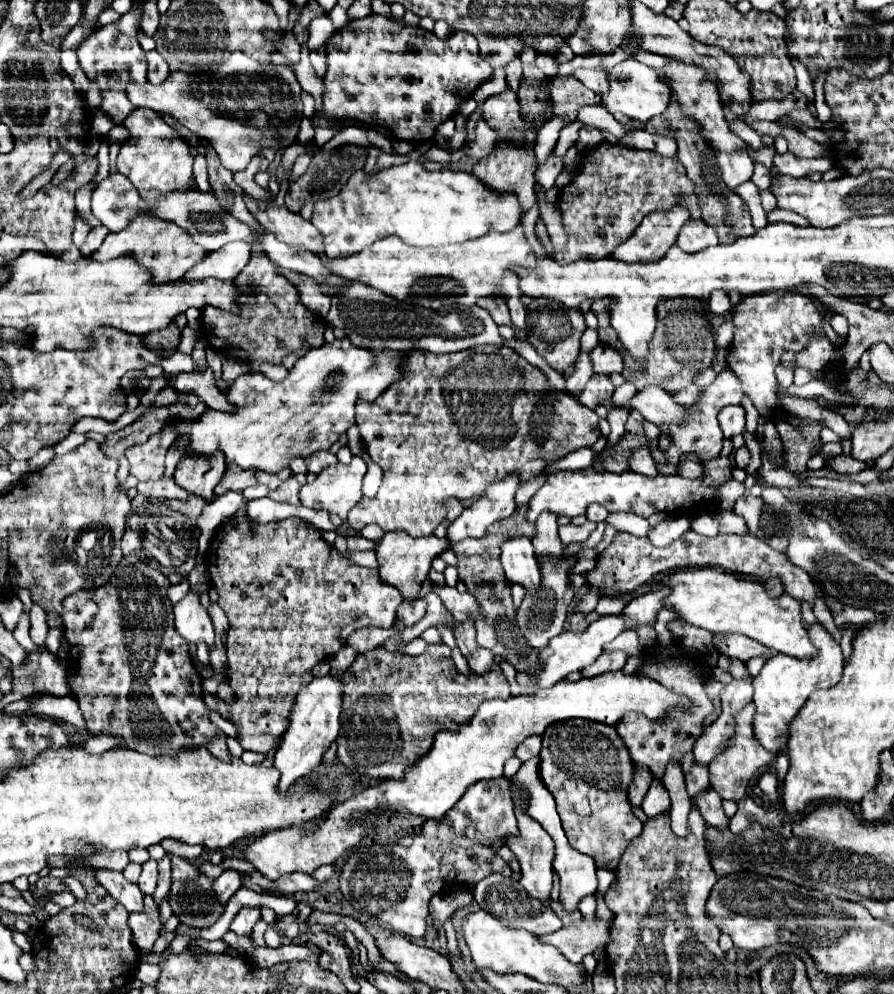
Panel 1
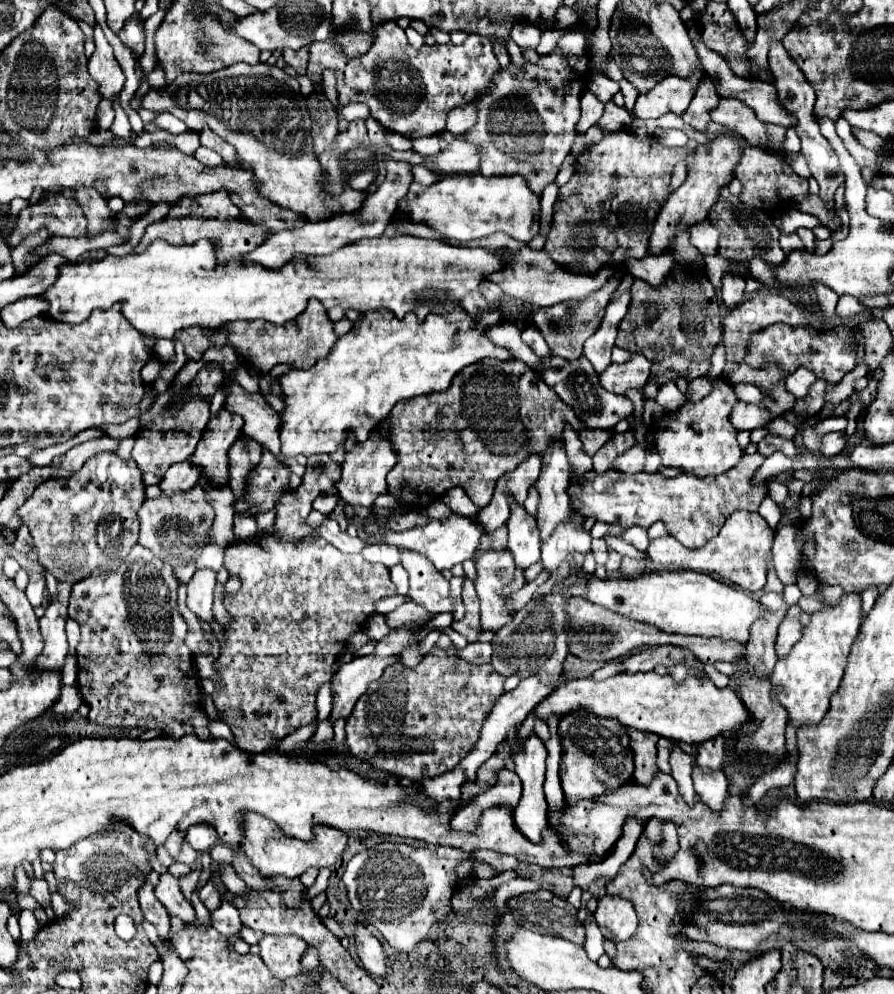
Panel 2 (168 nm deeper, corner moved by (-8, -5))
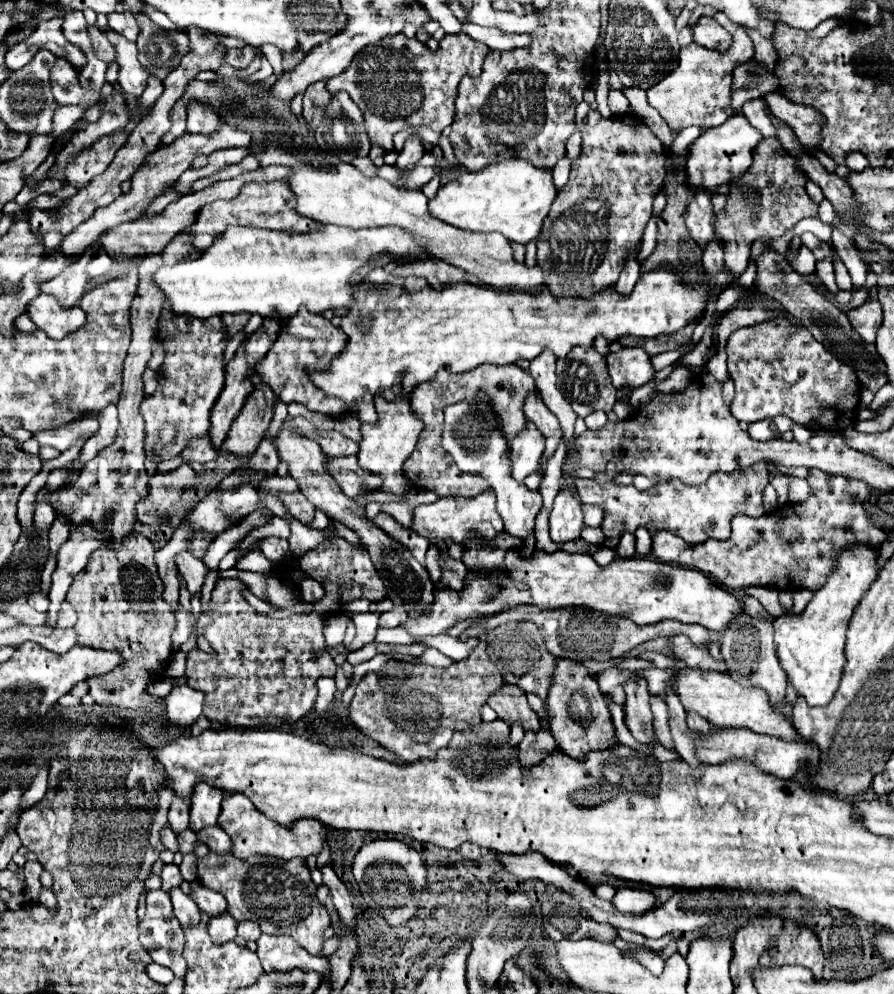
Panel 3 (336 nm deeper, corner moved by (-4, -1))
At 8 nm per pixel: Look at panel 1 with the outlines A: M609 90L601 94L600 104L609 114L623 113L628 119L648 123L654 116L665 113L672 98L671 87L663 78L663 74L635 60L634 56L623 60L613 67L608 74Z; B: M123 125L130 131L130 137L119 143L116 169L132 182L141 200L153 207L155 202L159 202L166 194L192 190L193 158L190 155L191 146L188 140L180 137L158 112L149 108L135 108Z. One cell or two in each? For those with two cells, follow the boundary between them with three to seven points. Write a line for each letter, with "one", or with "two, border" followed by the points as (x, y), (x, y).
A: one
B: one

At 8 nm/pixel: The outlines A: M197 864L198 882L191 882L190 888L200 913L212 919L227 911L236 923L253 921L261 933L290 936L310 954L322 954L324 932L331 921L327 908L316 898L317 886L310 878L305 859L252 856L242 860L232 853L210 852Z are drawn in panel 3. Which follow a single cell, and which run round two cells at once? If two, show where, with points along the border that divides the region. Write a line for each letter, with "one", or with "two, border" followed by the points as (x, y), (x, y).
A: two, border (198, 880), (204, 886), (217, 891), (224, 898), (227, 910)

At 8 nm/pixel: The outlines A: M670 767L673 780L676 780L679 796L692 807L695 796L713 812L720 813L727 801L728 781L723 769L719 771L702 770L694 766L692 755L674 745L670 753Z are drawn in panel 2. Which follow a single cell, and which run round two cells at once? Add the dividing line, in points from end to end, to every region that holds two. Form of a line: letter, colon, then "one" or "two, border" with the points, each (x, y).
A: two, border (694, 766), (691, 769), (691, 780), (692, 787), (697, 794)

